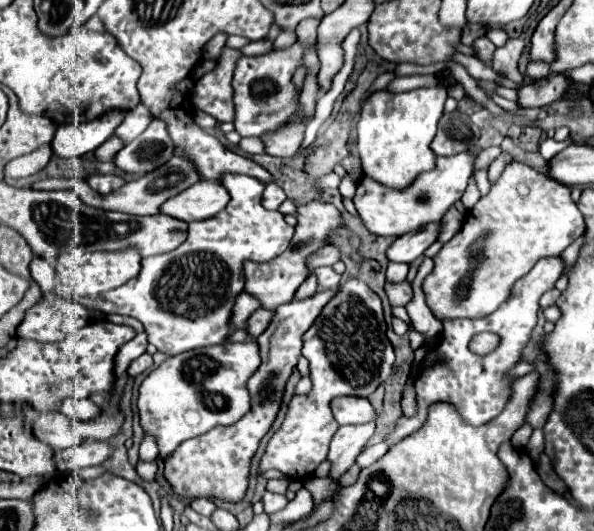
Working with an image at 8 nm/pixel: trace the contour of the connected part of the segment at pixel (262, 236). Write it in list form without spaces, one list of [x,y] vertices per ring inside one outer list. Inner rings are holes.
[[[224,173],[220,181],[232,197],[226,209],[216,217],[190,223],[188,239],[178,249],[144,259],[138,277],[122,285],[122,289],[80,303],[106,315],[120,313],[136,317],[144,325],[148,341],[166,355],[226,343],[232,333],[230,321],[236,297],[244,291],[242,263],[246,259],[270,261],[284,253],[294,227],[284,221],[280,211],[266,211],[260,205],[262,181],[238,173]],[[160,285],[166,289],[158,289]]]

